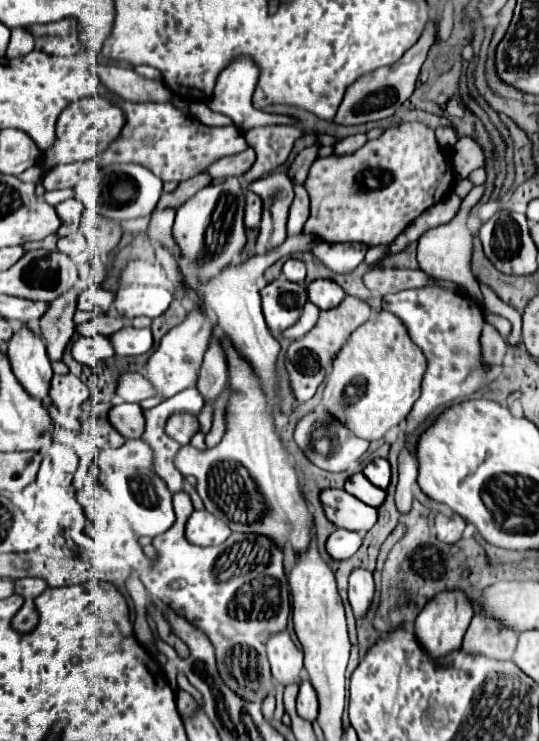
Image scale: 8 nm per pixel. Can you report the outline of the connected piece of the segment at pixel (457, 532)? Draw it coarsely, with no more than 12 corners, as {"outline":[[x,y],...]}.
{"outline":[[436,513],[436,537],[456,543],[466,527],[460,515]]}

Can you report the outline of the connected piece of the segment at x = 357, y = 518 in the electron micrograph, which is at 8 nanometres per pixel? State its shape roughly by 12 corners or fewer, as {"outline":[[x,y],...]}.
{"outline":[[344,489],[320,493],[326,517],[366,533],[378,511]]}

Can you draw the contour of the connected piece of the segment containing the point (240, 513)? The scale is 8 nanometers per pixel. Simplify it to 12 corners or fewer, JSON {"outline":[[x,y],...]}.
{"outline":[[228,341],[224,439],[174,465],[232,531],[300,553],[312,515],[252,367]]}

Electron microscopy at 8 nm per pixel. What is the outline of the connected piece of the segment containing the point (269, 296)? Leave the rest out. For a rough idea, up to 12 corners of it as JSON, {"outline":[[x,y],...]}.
{"outline":[[278,277],[262,291],[272,333],[292,327],[308,301],[302,283]]}

